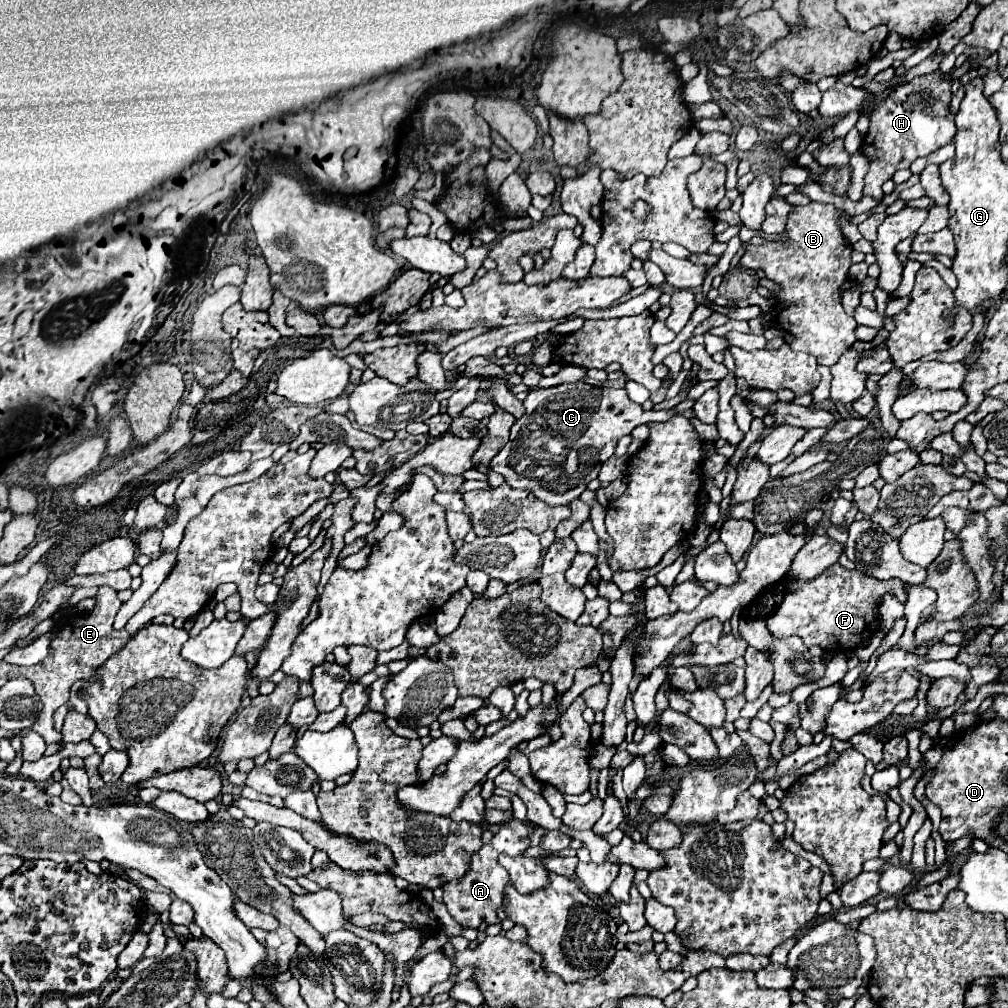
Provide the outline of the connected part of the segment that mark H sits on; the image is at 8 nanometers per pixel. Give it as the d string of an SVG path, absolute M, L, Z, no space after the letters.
M938 70L934 74L914 78L912 82L898 86L896 92L892 92L886 100L878 104L878 108L870 118L870 130L864 136L862 144L862 152L870 160L864 196L880 200L884 196L882 184L890 180L896 170L910 168L910 164L916 158L928 156L934 150L942 148L944 144L952 142L956 126L954 126L954 114L948 112L948 104L952 100L950 86L952 80Z

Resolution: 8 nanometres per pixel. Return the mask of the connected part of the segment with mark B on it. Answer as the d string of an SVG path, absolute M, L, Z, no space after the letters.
M810 202L808 206L794 206L788 216L786 242L764 242L762 246L748 246L740 260L742 268L762 268L766 278L780 286L776 294L774 324L794 336L794 352L812 354L818 364L832 366L858 338L854 334L856 322L842 310L842 284L848 282L848 268L852 266L852 246L838 228L844 212L834 204Z

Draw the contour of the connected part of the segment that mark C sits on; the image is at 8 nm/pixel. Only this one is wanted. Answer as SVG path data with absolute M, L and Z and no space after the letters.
M574 382L574 388L570 384L562 384L556 388L548 388L548 390L532 390L528 392L524 406L526 406L526 414L514 422L510 430L510 442L498 452L498 456L494 456L494 460L490 460L490 470L502 474L504 480L512 488L530 490L538 500L552 504L552 506L560 506L560 504L566 506L572 500L576 500L586 490L588 482L598 478L602 462L606 462L614 454L618 440L630 434L636 426L648 424L648 422L664 422L676 414L682 414L688 420L694 418L692 410L646 412L640 404L628 398L624 388L616 390L616 388L606 388L606 386L592 386L588 382Z

